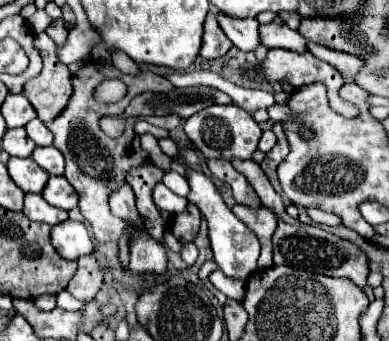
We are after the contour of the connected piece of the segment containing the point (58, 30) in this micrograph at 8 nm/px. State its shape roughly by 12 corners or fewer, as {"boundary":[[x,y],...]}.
{"boundary":[[59,18],[47,30],[47,34],[63,46],[69,30]]}

